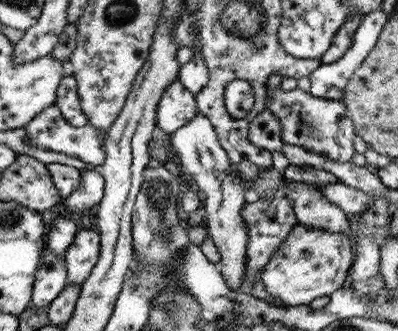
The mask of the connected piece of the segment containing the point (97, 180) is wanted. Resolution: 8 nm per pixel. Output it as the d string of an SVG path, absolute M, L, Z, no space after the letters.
M82 171L81 174L80 186L72 194L63 197L62 212L67 216L88 212L104 196L105 180L99 172Z

